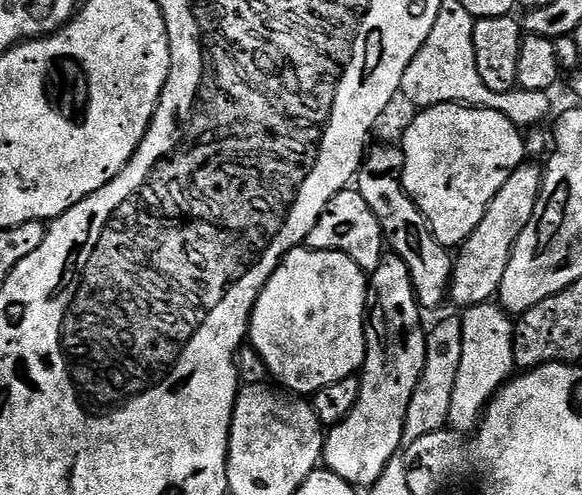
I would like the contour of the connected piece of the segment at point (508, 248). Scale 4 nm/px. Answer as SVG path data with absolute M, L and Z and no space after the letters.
M523 164L511 172L507 184L503 184L503 188L499 188L491 200L483 220L479 220L479 228L475 228L475 232L471 232L471 236L456 251L451 298L461 308L477 306L480 302L488 302L500 295L503 272L507 272L515 240L519 240L523 228L527 228L541 194L542 167L529 165Z

